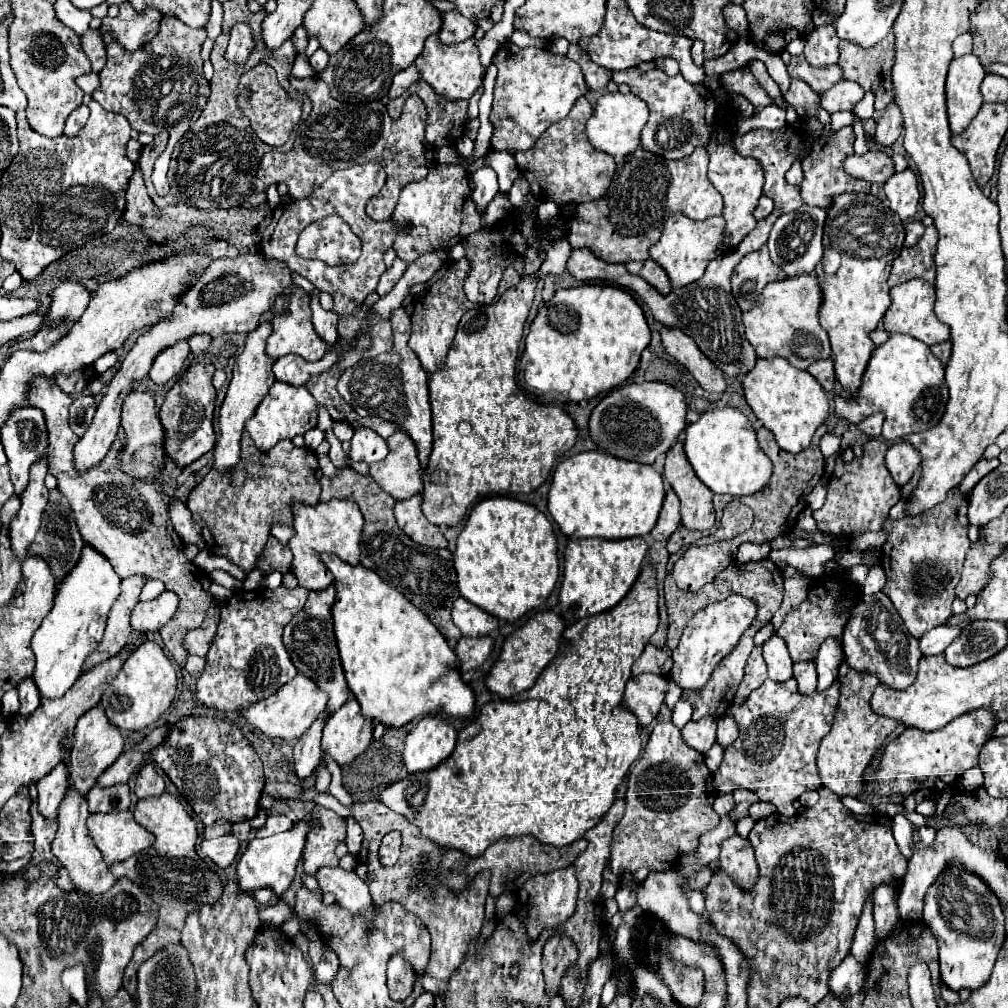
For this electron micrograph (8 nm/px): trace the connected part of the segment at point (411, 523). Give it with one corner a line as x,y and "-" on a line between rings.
413,495
407,501
395,503
395,519
397,527
403,529
415,543
429,545
429,547
447,547
447,539
443,537
441,529
433,523
427,523
421,511
423,495

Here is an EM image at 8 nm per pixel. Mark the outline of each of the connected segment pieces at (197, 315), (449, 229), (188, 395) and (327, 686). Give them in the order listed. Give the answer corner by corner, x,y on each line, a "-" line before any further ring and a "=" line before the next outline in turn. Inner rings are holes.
259,251
241,253
235,259
211,261
211,265
199,277
199,283
195,283
191,291
185,291
185,295
179,295
181,299
179,303
175,303
175,311
171,313
171,317
161,319
157,325
149,327
127,353
123,367
119,367
119,371
107,385
105,397
97,405
93,423
75,445
75,467
79,471
85,471
97,465
107,455
121,423
123,399
133,391
133,385
137,381
143,381
149,375
151,363
155,361
155,355
159,355
159,351
173,347
175,343
179,343
179,339
187,341
195,333
205,333
209,337
219,337
223,333
251,333
257,329
261,315
267,313
275,305
275,299
279,295
285,295
291,287
295,287
293,271
285,263
269,259
=
435,163
423,181
409,183
407,187
403,187
391,221
397,225
409,223
413,227
409,235
399,235
393,245
397,257
409,263
415,261
419,255
431,251
441,251
441,249
449,251
463,237
475,233
483,225
483,221
475,211
475,203
471,201
469,179
463,173
463,169
455,165
441,165
441,163
=
213,363
191,365
177,383
169,389
165,403
161,405
161,421
165,427
165,451
179,465
185,467
199,459
203,453
215,447
215,429
213,429
213,409
217,391
213,387
=
331,585
329,595
321,593
321,597
309,597
303,607
303,613
307,613
307,617
315,617
317,621
297,621
299,615
303,615
303,613
297,613
283,631
283,643
291,655
291,661
295,663
299,673
313,679
313,683
327,693
327,697
329,697
327,707
331,711
337,711
351,695
351,689
347,687
347,681
343,675
339,649
335,643
333,621
331,621
331,603
335,603
335,595
337,595
337,589
335,589
335,585

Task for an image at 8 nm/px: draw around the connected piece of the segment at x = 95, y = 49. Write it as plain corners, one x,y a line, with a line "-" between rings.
89,29
85,35
81,35
81,45
83,45
83,51
87,53
87,57
91,59
93,71
99,73
101,67
105,65
105,61
107,61
105,43
103,43
103,39
101,39
101,33

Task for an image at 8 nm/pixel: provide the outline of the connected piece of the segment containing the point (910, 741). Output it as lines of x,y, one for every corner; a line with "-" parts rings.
975,709
937,731
919,731
915,727
907,727
895,741
891,741
881,757
881,767
877,773
879,791
877,795
907,795
911,791
931,789
935,779
943,779
945,783
953,783
967,769
979,765
979,751
993,737
997,723
995,711

